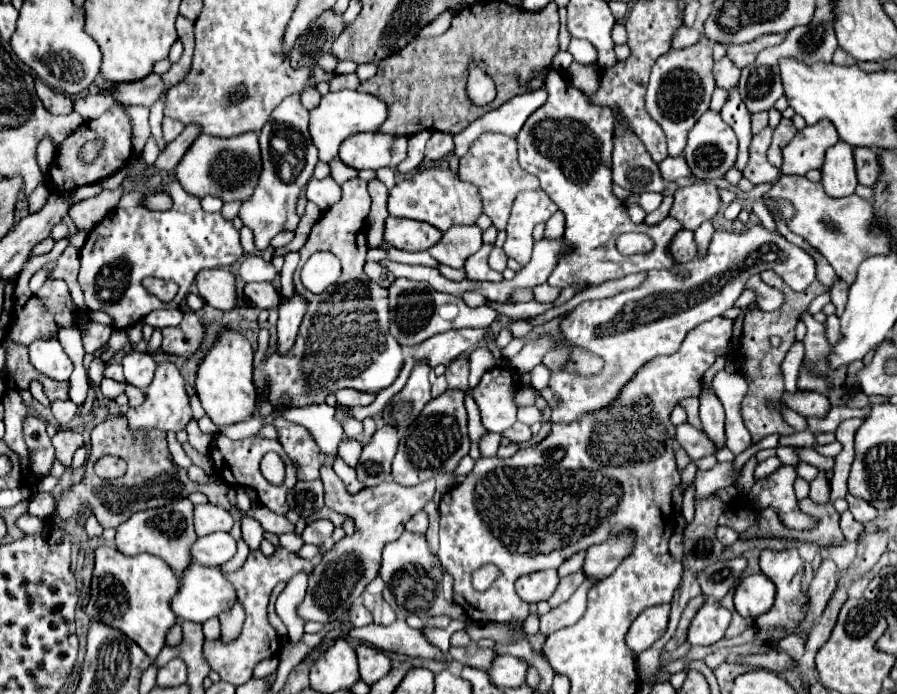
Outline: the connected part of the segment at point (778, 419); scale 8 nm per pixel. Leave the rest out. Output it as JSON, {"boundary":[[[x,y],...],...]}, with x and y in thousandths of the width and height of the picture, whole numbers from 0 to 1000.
{"boundary":[[[862,389],[848,392],[847,399],[856,412],[863,412],[876,424],[876,438],[863,450],[838,447],[829,455],[829,490],[827,490],[827,501],[825,501],[823,536],[825,539],[829,536],[829,545],[834,548],[834,556],[836,556],[832,573],[827,579],[827,602],[829,602],[832,617],[838,625],[841,640],[858,625],[867,625],[867,628],[883,628],[885,625],[885,620],[878,617],[878,611],[874,611],[870,594],[858,591],[854,585],[854,576],[870,579],[870,571],[874,565],[874,548],[872,548],[874,542],[872,542],[870,524],[872,524],[876,507],[881,504],[881,499],[885,496],[885,470],[892,458],[892,450],[899,447],[912,424],[923,418],[912,403],[909,403],[896,421],[883,421],[883,415],[878,415],[878,409],[874,409],[874,403],[870,403],[870,398]]]}

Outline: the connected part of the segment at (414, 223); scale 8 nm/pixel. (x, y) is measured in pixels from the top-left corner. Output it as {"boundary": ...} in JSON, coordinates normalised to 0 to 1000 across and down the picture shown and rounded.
{"boundary":[[[430,314],[428,326],[428,349],[446,357],[446,360],[475,360],[482,352],[486,352],[493,343],[493,334],[488,329],[482,329],[482,323],[473,323],[468,317],[453,317],[453,314]]]}

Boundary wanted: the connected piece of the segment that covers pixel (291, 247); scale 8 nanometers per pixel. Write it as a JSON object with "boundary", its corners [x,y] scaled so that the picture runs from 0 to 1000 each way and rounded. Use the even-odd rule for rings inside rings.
{"boundary":[[[343,291],[339,310],[336,313],[328,344],[318,356],[305,362],[305,369],[318,367],[321,363],[332,363],[341,350],[349,324],[355,318],[359,304],[349,291]]]}

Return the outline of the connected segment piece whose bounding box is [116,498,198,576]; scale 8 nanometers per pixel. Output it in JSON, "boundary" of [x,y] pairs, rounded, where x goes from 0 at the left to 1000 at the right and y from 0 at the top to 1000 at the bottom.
{"boundary":[[[205,718],[181,732],[152,738],[152,744],[145,744],[138,755],[134,755],[134,761],[129,761],[129,790],[140,801],[158,795],[172,798],[181,804],[196,824],[196,830],[201,830],[203,821],[212,816],[212,784],[221,775],[214,755],[214,732],[214,723]]]}

